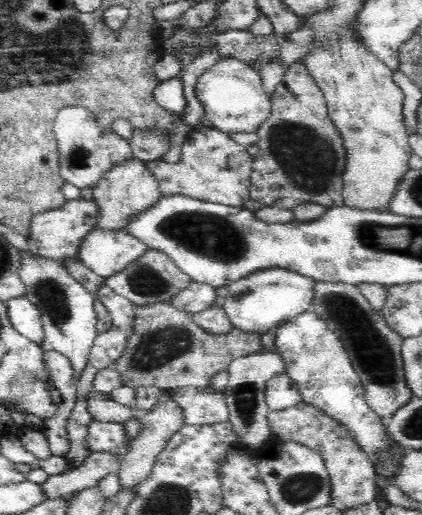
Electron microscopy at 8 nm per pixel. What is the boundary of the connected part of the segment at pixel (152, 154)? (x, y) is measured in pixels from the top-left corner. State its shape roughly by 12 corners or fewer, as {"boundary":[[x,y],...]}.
{"boundary":[[133,127],[133,156],[162,159],[172,146],[166,129]]}

